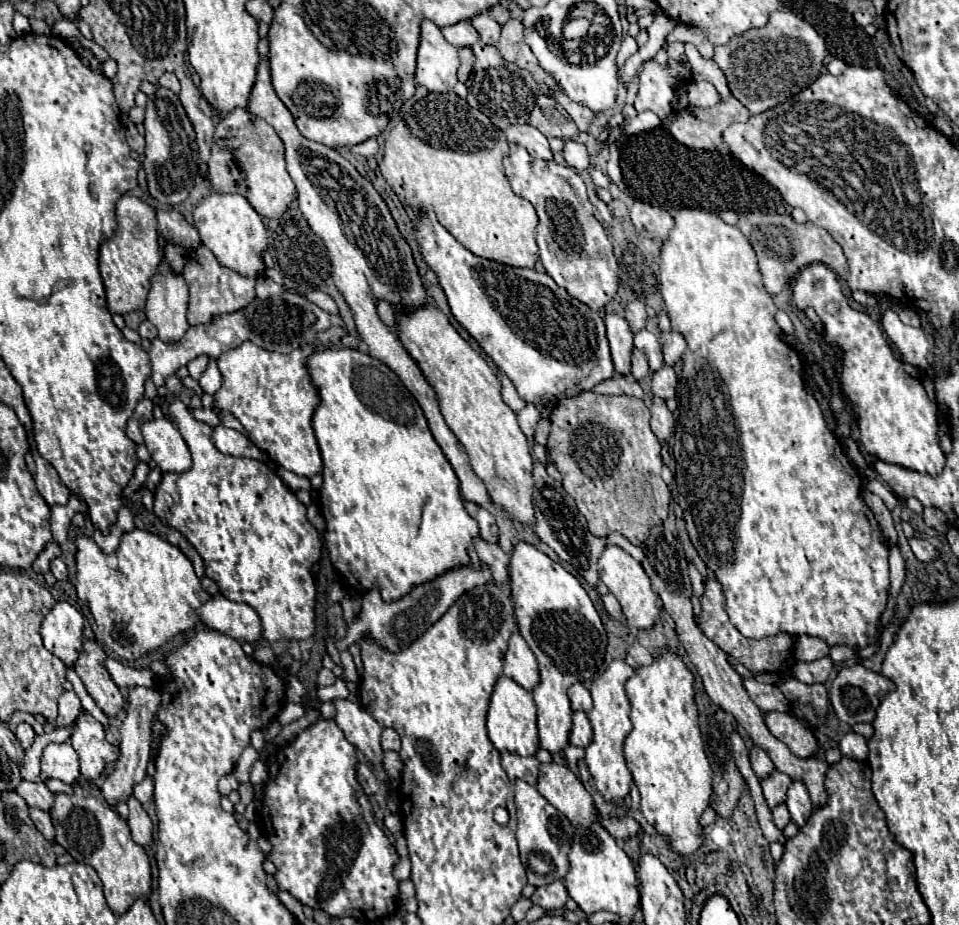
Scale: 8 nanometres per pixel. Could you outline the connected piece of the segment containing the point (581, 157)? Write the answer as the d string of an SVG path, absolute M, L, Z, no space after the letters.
M567 140L563 154L565 154L565 160L571 168L577 168L577 170L589 168L589 154L587 154L585 144L579 144L575 140Z

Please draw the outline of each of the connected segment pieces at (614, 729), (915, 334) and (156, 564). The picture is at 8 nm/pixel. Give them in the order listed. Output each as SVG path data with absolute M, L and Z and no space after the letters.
M613 660L599 678L591 684L591 698L593 698L593 710L587 714L591 728L593 728L593 740L585 748L587 756L587 768L595 780L595 788L603 794L605 800L621 800L629 794L631 784L631 770L627 768L627 760L623 756L623 740L631 732L631 720L629 720L629 700L625 696L623 684L625 680L633 676L633 668L625 660Z
M885 310L881 324L883 324L883 330L887 332L887 336L891 338L891 342L903 354L905 362L909 362L917 368L927 368L929 344L927 344L927 338L921 328L903 324L895 310Z
M131 530L121 536L119 548L113 554L105 554L93 538L89 536L77 536L77 596L81 602L85 602L97 622L97 628L103 636L103 644L111 648L115 654L119 654L125 660L135 660L149 650L155 650L169 642L175 634L191 630L201 624L199 616L195 614L195 608L209 600L209 594L201 588L201 580L195 576L191 562L185 558L185 554L163 540L157 534L151 534L147 530Z

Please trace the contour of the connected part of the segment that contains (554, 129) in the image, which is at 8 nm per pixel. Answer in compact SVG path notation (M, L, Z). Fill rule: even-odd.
M539 96L537 104L531 112L529 124L537 128L541 134L559 136L559 138L577 138L579 130L575 122L569 120L569 114L563 110L563 106L549 96Z

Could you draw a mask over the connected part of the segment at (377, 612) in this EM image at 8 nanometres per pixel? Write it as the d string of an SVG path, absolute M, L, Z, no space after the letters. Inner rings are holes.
M481 562L481 568L475 570L473 564L463 564L463 566L455 566L447 572L443 572L441 576L415 586L409 594L405 594L399 600L393 602L385 602L381 598L379 588L373 588L369 592L365 592L363 596L363 608L361 614L357 618L357 622L351 624L349 632L347 632L347 642L357 642L363 634L371 634L375 638L375 642L391 652L399 652L403 650L407 644L411 644L413 640L417 640L431 624L435 624L445 612L447 608L463 594L473 590L475 586L487 584L493 580L491 574L491 566Z

